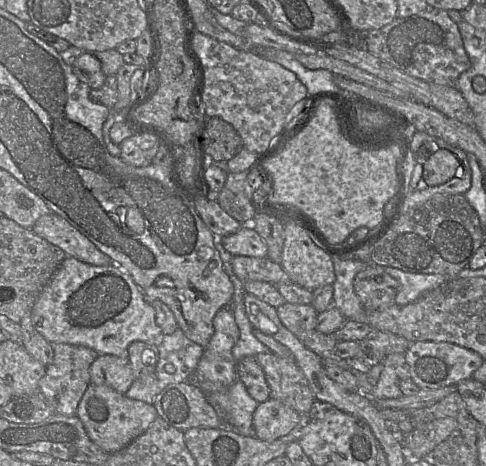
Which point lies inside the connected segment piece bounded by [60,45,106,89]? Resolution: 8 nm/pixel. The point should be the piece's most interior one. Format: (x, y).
(85, 65)

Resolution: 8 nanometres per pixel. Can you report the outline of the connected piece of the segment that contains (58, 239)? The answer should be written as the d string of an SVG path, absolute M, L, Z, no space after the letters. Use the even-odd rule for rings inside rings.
M54 212L41 216L31 230L61 248L68 256L94 266L108 266L112 259L87 237Z

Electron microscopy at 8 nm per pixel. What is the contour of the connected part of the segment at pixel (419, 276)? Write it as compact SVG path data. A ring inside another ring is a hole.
M384 266L384 271L388 273L390 276L392 276L394 279L396 279L399 283L399 291L395 298L395 303L398 305L406 305L412 303L416 301L419 297L421 297L424 293L427 293L433 289L438 288L440 285L451 280L452 278L457 278L445 276L442 274L410 273L387 266Z

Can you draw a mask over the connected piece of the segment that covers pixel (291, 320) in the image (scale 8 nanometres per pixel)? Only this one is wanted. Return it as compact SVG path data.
M285 302L276 308L282 324L308 349L321 359L335 357L333 350L338 340L336 335L323 334L316 329L318 312L312 305Z

